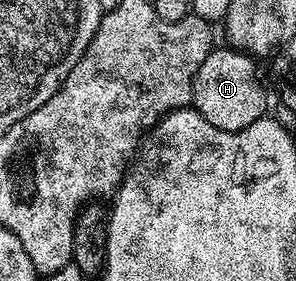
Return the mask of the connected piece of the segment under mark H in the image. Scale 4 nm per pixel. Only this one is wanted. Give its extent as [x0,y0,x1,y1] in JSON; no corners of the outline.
[191,47,267,133]

